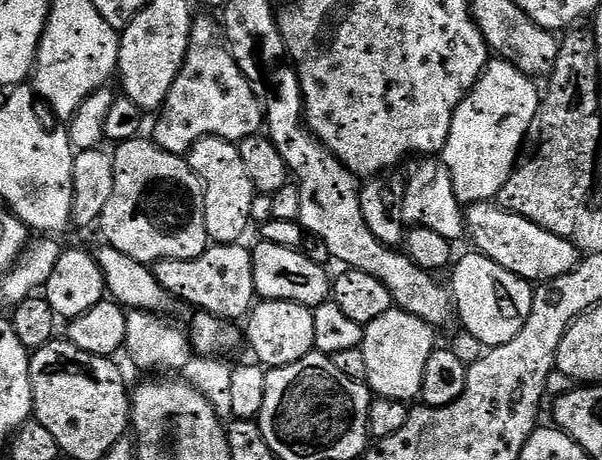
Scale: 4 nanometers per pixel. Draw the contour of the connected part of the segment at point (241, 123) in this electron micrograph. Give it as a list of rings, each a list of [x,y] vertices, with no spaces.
[[[199,19],[192,23],[187,57],[158,116],[153,139],[157,146],[172,152],[174,156],[183,156],[202,136],[238,142],[260,135],[265,124],[263,105],[235,65],[216,25],[214,28],[209,21]]]

